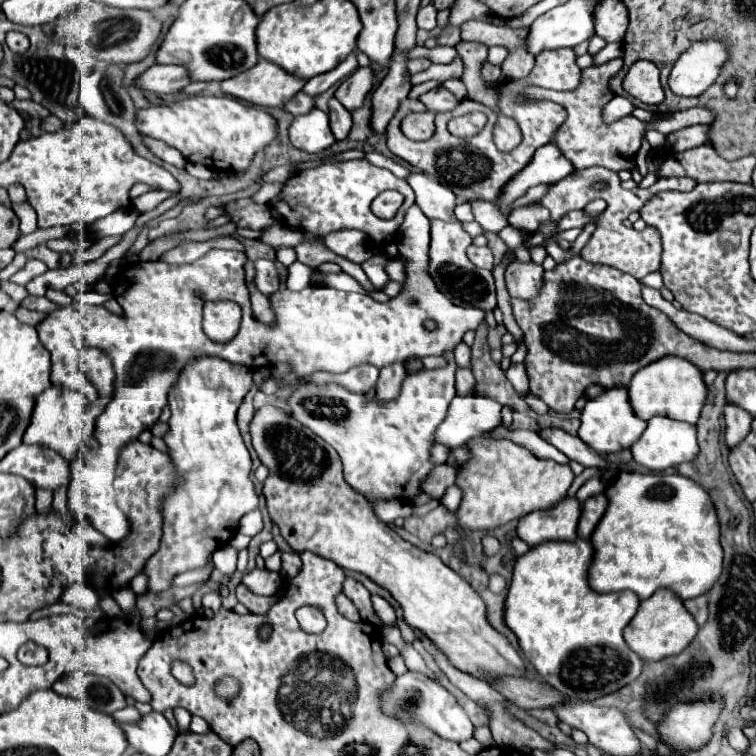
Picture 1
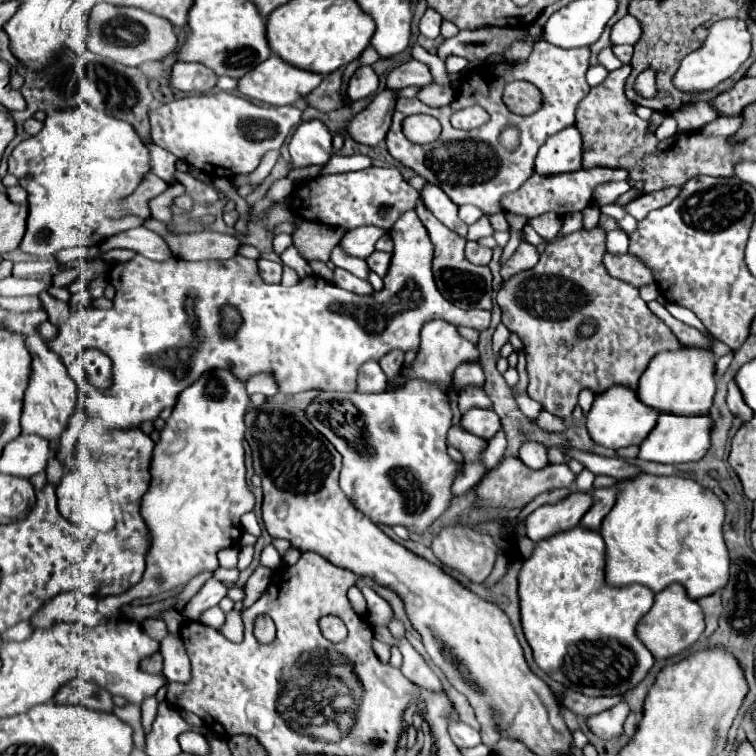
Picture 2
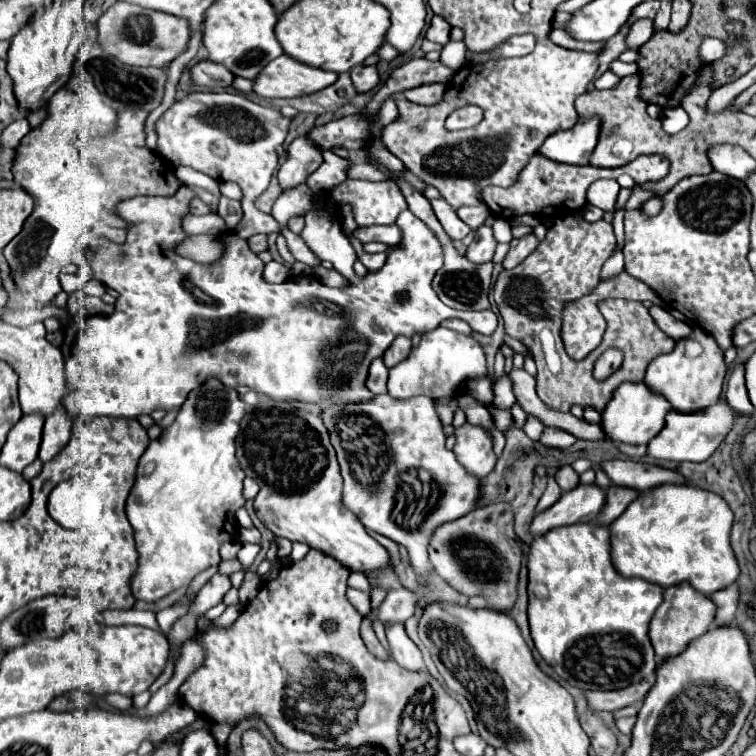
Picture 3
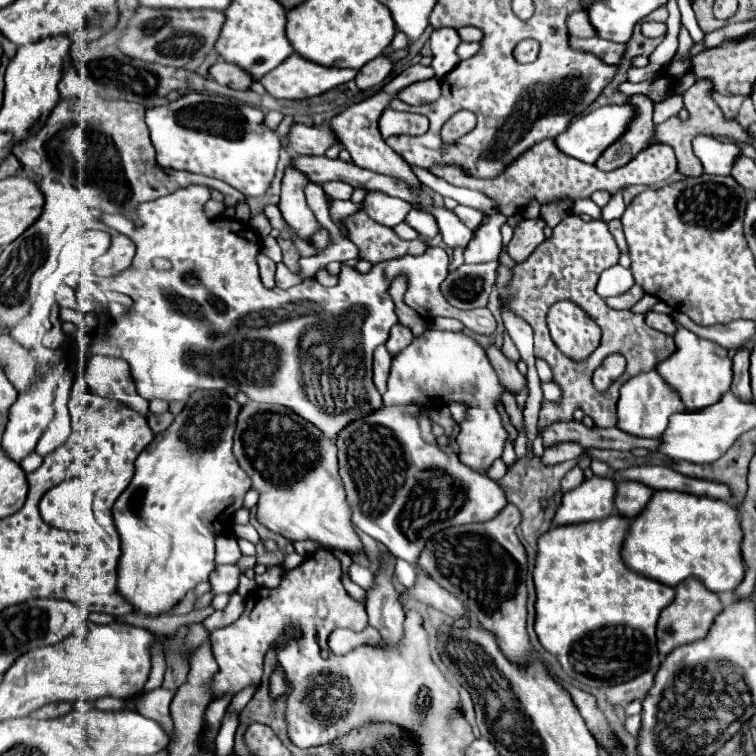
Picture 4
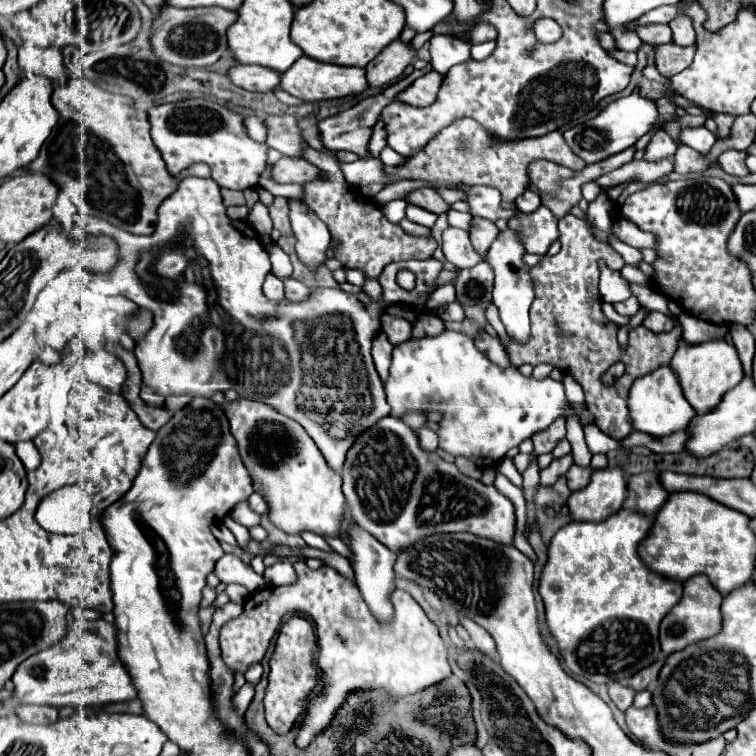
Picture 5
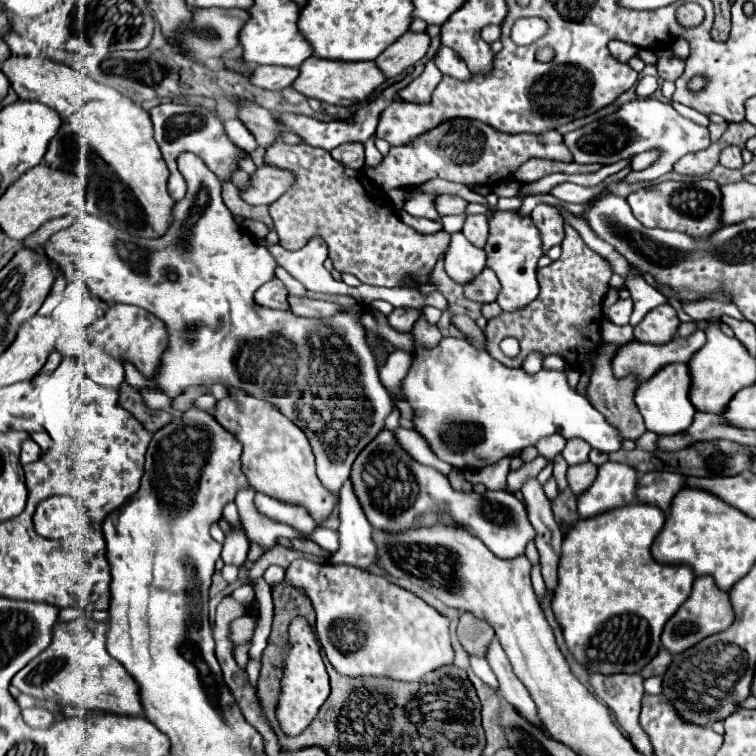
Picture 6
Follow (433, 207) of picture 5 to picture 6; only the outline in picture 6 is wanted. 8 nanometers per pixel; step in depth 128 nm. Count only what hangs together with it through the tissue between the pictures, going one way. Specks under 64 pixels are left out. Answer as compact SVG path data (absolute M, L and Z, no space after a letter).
M442 194L440 200L436 200L436 210L440 216L448 216L448 214L464 214L468 202L460 196L448 196Z

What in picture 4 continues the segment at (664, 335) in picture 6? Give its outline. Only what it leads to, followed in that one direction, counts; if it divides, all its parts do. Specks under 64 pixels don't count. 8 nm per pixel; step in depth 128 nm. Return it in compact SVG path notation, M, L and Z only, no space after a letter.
M648 312L646 314L646 324L654 330L660 330L664 334L674 334L676 326L672 322L672 318L668 314L656 314L656 312Z

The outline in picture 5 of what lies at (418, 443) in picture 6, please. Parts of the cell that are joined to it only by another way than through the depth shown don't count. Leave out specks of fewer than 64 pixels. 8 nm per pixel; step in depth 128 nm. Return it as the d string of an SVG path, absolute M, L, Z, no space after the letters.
M418 428L416 434L418 434L420 446L422 446L424 450L436 452L436 448L438 448L438 436L436 436L434 430L430 430L430 428Z

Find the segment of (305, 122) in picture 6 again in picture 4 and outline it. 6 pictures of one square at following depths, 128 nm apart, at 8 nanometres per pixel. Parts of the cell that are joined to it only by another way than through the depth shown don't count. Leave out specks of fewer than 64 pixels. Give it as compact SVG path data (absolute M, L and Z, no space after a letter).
M416 64L408 70L404 70L402 74L398 74L396 78L392 78L380 92L376 92L374 96L358 102L358 104L352 104L350 108L346 108L344 112L340 112L338 116L334 116L330 120L330 128L336 136L336 140L342 144L342 148L346 148L350 154L352 154L352 162L358 164L360 168L366 168L366 170L374 170L374 172L380 172L380 174L390 174L394 178L400 178L408 184L412 184L414 188L420 186L418 178L412 174L410 166L392 150L388 148L388 144L382 140L380 136L380 130L378 130L378 118L380 114L384 112L384 108L390 104L390 100L394 98L394 94L398 94L402 88L418 82L418 80L424 80L424 78L432 78L434 72L430 66L422 66L422 64Z

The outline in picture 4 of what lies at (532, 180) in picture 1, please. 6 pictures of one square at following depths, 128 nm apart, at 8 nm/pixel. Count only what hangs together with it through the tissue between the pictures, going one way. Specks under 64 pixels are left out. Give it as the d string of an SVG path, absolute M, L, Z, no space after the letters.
M632 104L602 106L582 118L578 118L576 122L572 122L560 136L556 136L556 144L564 154L574 156L576 160L582 160L586 164L594 164L600 158L600 154L628 130L628 126L636 118L636 114L638 114L638 110Z

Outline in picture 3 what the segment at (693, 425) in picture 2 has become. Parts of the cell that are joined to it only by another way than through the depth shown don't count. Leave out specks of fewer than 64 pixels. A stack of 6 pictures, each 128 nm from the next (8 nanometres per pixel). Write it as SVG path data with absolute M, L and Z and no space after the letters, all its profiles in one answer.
M716 402L710 408L704 408L702 412L692 412L692 414L682 414L672 410L666 416L666 428L650 440L648 444L648 454L658 458L658 460L674 460L674 462L704 462L708 460L718 446L724 442L724 436L732 430L734 420L736 420L736 410L730 408L728 402Z

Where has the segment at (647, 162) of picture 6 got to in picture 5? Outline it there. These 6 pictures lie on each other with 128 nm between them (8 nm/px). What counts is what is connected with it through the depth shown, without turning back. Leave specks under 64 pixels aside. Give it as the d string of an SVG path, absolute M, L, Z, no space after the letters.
M659 129L647 145L643 159L647 161L660 161L663 158L674 155L676 150L677 146L673 140L665 131Z

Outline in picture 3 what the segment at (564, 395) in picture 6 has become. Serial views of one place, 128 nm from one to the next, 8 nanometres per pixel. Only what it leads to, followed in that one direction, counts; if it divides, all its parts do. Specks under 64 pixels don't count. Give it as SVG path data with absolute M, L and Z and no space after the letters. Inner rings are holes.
M434 328L430 332L422 334L422 340L408 358L404 358L400 364L396 364L390 370L388 376L388 394L392 398L412 398L412 396L430 396L430 398L440 398L440 396L452 396L458 392L460 384L466 380L476 380L488 374L486 368L486 358L484 350L472 336L464 336L460 332L448 330L448 328ZM464 424L456 432L454 454L458 462L474 476L488 476L494 470L496 454L492 450L492 434L484 426Z

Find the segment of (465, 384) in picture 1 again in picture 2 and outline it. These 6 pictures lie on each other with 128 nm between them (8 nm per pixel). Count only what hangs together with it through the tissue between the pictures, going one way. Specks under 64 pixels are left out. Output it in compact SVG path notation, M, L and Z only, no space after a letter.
M468 386L468 388L464 388L462 392L460 392L460 396L458 396L458 408L460 408L460 412L464 414L466 410L470 410L470 408L492 408L492 400L482 392L482 388L476 388L476 386Z

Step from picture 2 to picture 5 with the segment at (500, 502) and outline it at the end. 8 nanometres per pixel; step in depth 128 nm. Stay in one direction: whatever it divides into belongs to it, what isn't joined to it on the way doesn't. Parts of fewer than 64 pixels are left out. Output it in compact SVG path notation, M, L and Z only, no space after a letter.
M572 464L570 470L566 472L568 488L570 488L572 492L574 492L574 490L582 490L584 486L588 486L588 482L590 482L590 474L592 474L592 468L582 468L582 466Z

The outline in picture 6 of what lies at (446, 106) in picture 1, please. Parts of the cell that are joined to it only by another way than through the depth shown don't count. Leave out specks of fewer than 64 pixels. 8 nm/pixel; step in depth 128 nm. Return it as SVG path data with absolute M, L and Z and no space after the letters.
M430 58L430 60L426 62L424 72L422 72L416 80L412 80L406 88L402 88L402 90L398 92L402 100L420 102L420 104L424 104L424 102L430 100L436 84L442 80L442 74L440 74L440 70L436 68L436 64L434 64L432 60L434 60L434 58Z

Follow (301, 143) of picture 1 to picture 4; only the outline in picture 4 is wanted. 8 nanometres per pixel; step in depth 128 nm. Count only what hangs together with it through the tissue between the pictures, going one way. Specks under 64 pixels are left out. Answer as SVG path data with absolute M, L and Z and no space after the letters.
M288 166L282 178L282 196L280 196L278 208L286 224L296 232L296 236L312 244L312 236L320 232L322 226L318 224L318 220L314 218L314 212L306 204L306 198L302 192L306 184L308 180L304 180L300 172L292 172L292 166Z

